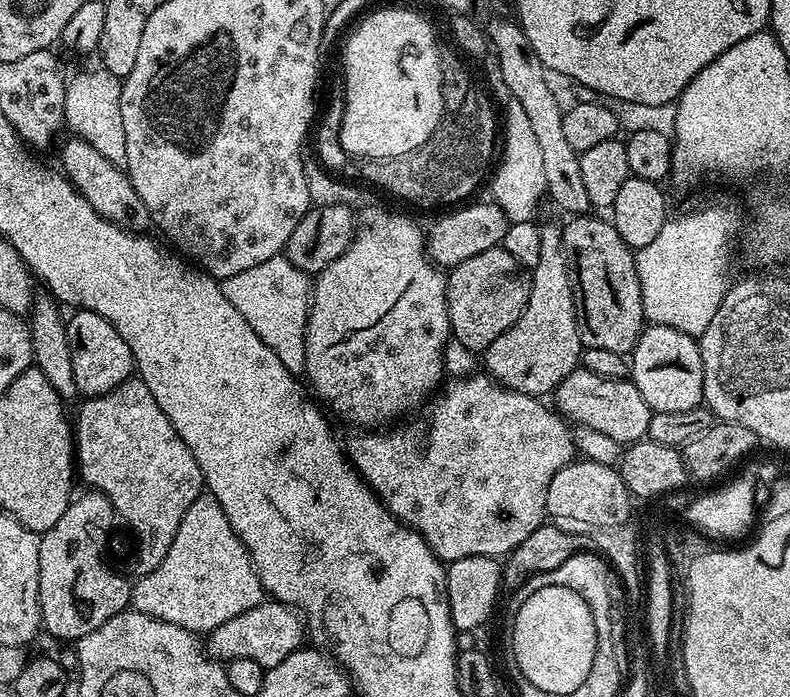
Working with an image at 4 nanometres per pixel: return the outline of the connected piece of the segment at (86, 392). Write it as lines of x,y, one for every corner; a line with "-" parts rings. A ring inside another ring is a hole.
76,310
68,316
67,331
70,348
70,361
74,368
74,382
81,397
101,396
114,390
124,380
133,375
134,365
130,346
122,342
122,334
106,322
97,312

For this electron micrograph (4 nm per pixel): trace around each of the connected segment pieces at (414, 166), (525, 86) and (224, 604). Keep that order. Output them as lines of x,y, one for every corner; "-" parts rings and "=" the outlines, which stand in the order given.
474,90
470,98
466,98
466,103
462,106
461,112
448,116
441,120
439,126
430,134
430,138
418,150
414,150
405,156
396,156
392,160
364,160
361,163
360,172
368,180
373,180
376,184
381,184
388,192
393,192
400,200
405,200
408,204
417,204
420,208
444,208
459,205
467,201
468,196
484,180
484,171
488,168
488,163
493,163
492,151
498,148
498,112
492,109
492,104
480,93
=
496,18
493,21
486,28
488,43
502,68
502,82
508,87
507,95
522,104
522,112
527,115
539,149
542,150
547,197
551,197
567,214
591,213
593,207
590,194
586,194
586,185
582,183
580,157
570,146
570,142
566,142
566,130
562,130
564,112
560,108
559,98
548,85
549,73
538,54
534,54
534,46
530,46
530,38
526,38
519,23
508,18
=
201,493
198,499
186,510
178,532
174,534
174,541
166,552
161,565
150,574
139,577
132,584
131,609
137,615
148,614
160,621
170,622
172,625
182,626
197,634
208,634
230,618
246,613
265,599
266,593
261,586
257,572
249,558
243,542
233,532
229,519
225,516
221,504
211,493

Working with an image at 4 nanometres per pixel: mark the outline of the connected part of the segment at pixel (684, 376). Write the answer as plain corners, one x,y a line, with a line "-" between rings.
648,324
630,353
630,379
653,412
667,414
701,407
704,404
704,375
697,337
682,334
682,330
674,330
674,326

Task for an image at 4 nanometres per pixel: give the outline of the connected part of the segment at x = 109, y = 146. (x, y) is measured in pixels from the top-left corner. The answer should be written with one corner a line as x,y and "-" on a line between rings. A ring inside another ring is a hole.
103,70
97,72
76,72
67,77
64,123
75,135
80,136
98,154
110,158
110,162
126,165
126,133
122,127
122,106
120,105
121,77

